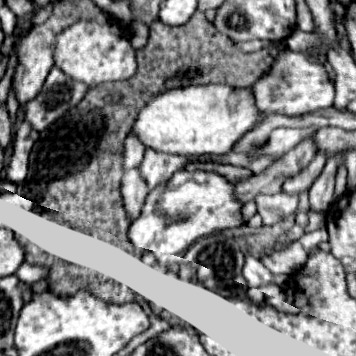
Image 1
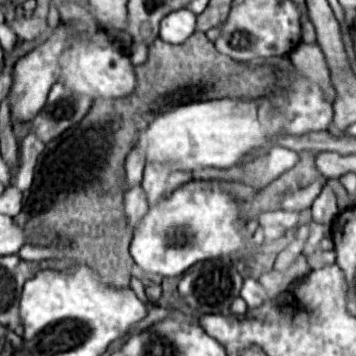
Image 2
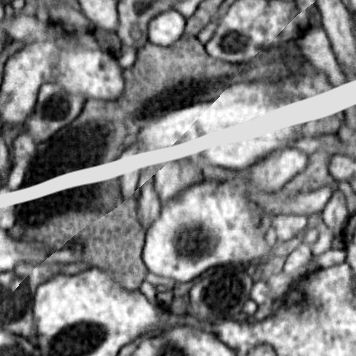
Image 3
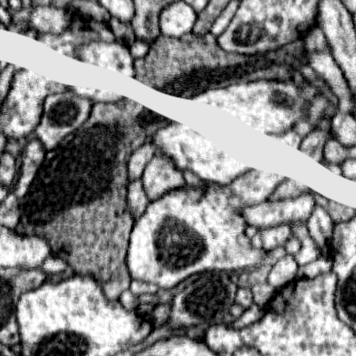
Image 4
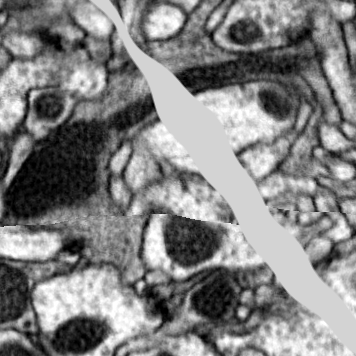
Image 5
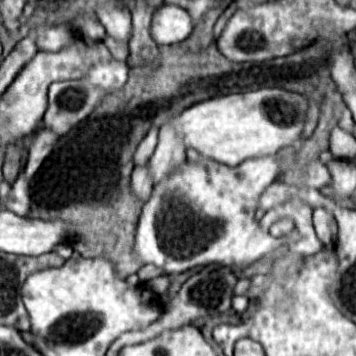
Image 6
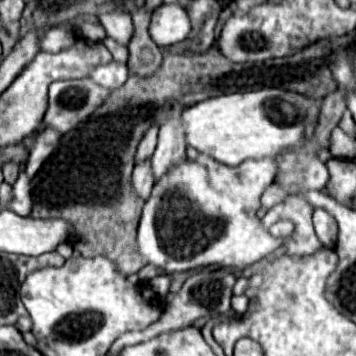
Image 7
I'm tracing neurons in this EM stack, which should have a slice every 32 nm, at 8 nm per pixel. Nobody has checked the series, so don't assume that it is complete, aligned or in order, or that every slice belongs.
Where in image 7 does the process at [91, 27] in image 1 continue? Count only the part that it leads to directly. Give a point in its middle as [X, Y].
[116, 75]

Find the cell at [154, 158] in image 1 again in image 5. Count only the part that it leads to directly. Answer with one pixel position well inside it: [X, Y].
[143, 168]

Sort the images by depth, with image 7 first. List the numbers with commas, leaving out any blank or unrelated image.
7, 6, 5, 4, 3, 2, 1

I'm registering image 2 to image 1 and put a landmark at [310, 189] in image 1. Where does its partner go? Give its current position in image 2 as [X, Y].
[312, 204]

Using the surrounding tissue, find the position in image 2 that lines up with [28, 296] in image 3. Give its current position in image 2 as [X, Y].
[16, 290]

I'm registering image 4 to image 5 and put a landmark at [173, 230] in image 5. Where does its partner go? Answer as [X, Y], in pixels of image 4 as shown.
[161, 233]

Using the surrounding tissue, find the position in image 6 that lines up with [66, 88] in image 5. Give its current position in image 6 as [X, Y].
[88, 82]

